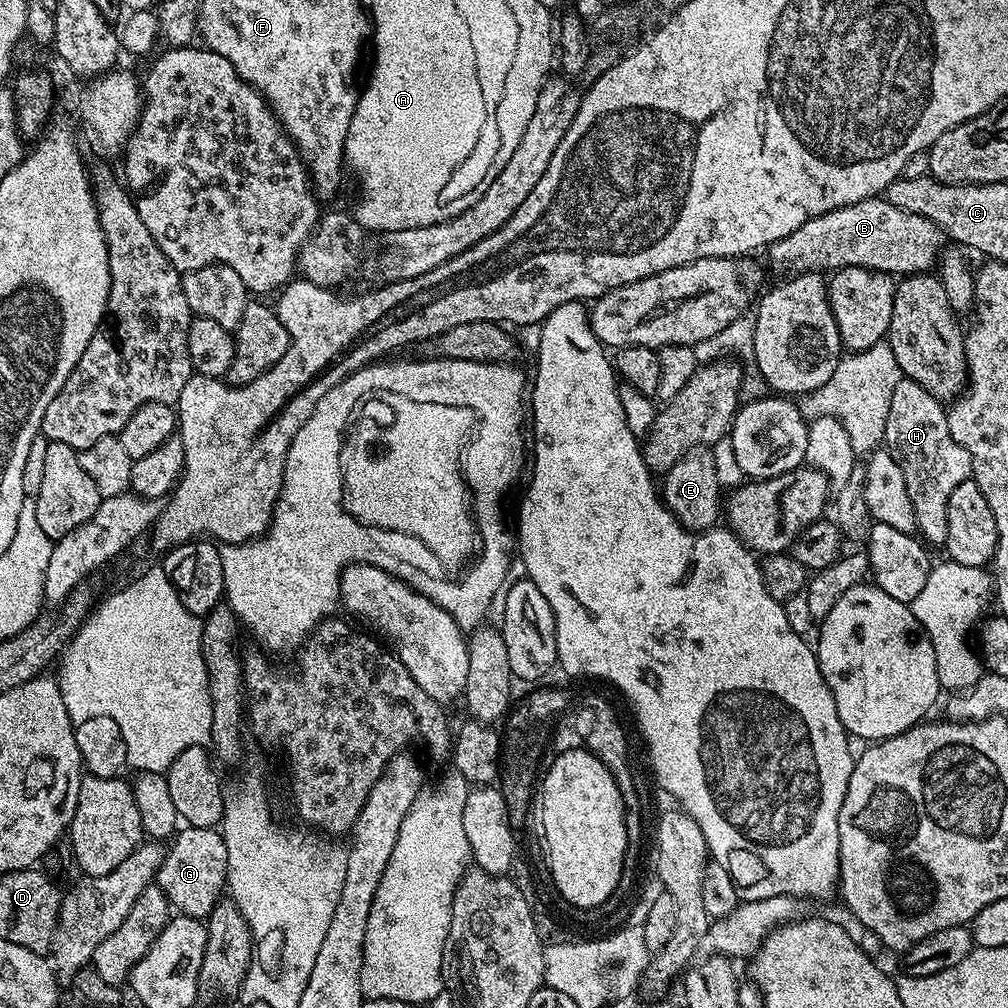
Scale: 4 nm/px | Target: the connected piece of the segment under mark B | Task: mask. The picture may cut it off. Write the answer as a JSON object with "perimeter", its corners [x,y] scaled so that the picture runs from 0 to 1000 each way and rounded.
{"perimeter":[[[866,196],[847,200],[843,204],[835,204],[823,208],[814,214],[804,216],[788,232],[780,232],[780,236],[769,238],[762,243],[760,253],[770,270],[793,272],[796,270],[812,270],[824,272],[835,266],[864,266],[866,270],[880,270],[889,276],[920,271],[928,267],[931,255],[935,250],[935,231],[933,226],[923,220],[923,216],[915,216],[911,212],[899,212],[899,208],[891,208],[891,204],[883,204],[880,196]]]}

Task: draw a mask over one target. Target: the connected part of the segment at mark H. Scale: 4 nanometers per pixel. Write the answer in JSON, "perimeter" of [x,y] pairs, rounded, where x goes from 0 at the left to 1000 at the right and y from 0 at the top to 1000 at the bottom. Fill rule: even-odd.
{"perimeter":[[[894,375],[883,395],[883,411],[879,411],[875,440],[887,458],[891,458],[895,474],[899,474],[899,490],[903,490],[903,502],[907,502],[909,528],[922,541],[936,542],[942,490],[946,490],[946,485],[954,482],[954,478],[958,478],[964,470],[962,450],[958,450],[958,446],[946,438],[946,431],[942,431],[938,402],[927,395],[927,391],[915,387],[911,379]]]}

